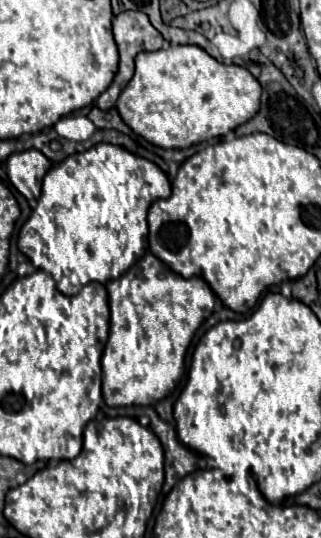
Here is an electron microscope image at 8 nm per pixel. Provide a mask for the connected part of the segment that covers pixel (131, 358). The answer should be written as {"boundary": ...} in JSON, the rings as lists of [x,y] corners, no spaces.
{"boundary":[[[144,254],[124,276],[106,284],[110,300],[110,338],[102,352],[102,396],[108,406],[152,406],[162,400],[184,374],[184,356],[196,328],[214,310],[214,292],[198,276],[182,278],[154,254]]]}

